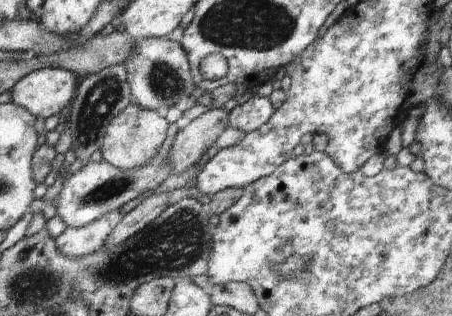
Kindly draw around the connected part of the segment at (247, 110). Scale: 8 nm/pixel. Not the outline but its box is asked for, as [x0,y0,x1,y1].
[229,95,276,131]

